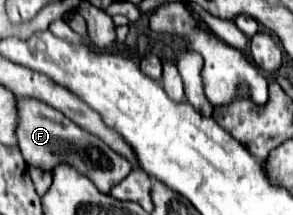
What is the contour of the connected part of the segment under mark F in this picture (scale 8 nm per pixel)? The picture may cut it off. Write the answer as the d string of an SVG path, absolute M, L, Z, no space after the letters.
M16 99L16 109L18 109L18 125L16 125L18 147L28 165L50 171L56 165L66 163L74 167L78 173L92 179L92 183L102 193L110 193L110 189L132 171L132 165L126 159L122 159L104 141L78 127L74 121L70 121L64 113L56 111L54 107L48 107L38 99Z

